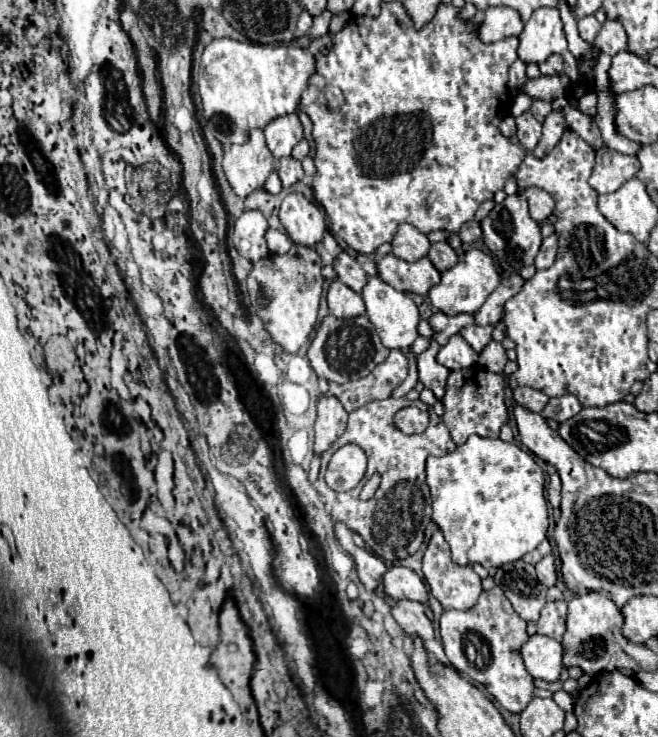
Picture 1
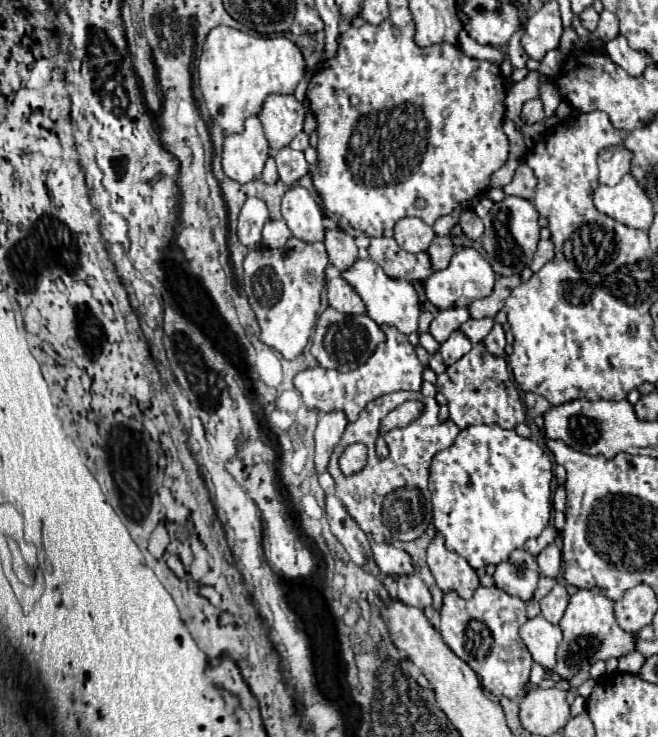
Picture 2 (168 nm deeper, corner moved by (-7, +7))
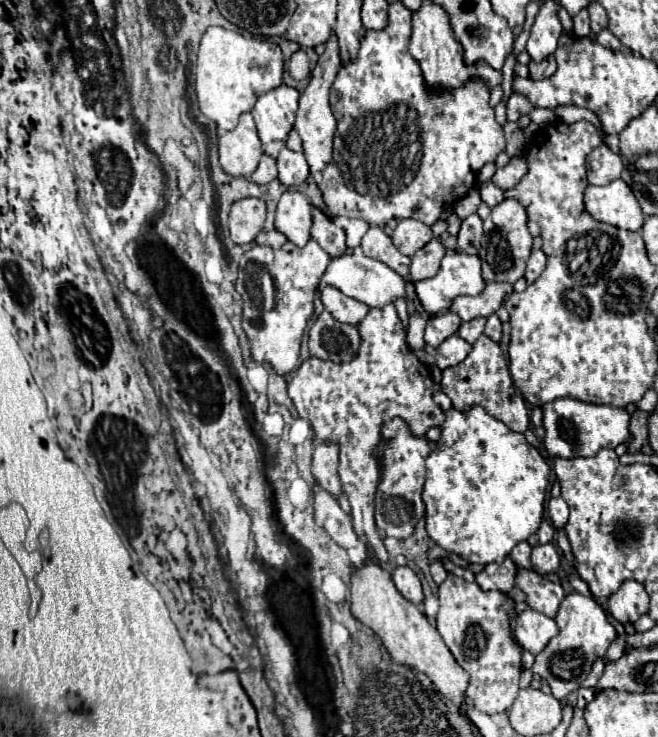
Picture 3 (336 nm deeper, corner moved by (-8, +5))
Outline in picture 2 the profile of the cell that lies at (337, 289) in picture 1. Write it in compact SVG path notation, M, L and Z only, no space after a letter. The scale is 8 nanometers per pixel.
M335 277L327 283L327 299L329 299L329 305L343 315L365 313L365 303L343 277Z

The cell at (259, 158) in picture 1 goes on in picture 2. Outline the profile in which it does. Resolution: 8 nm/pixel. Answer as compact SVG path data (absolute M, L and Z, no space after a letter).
M253 115L245 121L245 131L227 135L223 141L223 171L229 179L249 183L261 177L269 157L269 145L263 137L261 121Z

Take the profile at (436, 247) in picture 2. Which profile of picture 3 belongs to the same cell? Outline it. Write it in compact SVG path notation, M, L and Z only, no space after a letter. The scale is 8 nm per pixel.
M432 239L426 247L422 247L412 257L412 265L410 265L412 281L422 281L422 279L434 277L440 269L440 261L442 261L444 253L446 253L446 249L440 243L440 239Z

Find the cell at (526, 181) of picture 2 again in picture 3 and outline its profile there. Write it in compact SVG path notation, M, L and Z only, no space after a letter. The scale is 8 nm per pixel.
M512 157L510 163L502 169L496 169L492 183L498 185L502 191L508 191L520 183L520 179L528 173L528 165L522 157Z

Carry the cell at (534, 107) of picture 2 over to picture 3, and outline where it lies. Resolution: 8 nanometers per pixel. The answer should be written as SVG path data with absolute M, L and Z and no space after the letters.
M512 95L508 99L508 121L518 121L522 115L530 115L532 111L532 103L524 97L524 95Z

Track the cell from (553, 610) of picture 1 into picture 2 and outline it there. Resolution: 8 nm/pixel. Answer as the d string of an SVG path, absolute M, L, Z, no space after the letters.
M555 585L541 601L539 601L539 607L541 607L541 615L551 621L553 625L559 625L563 613L565 613L565 607L569 603L569 593L563 585Z

